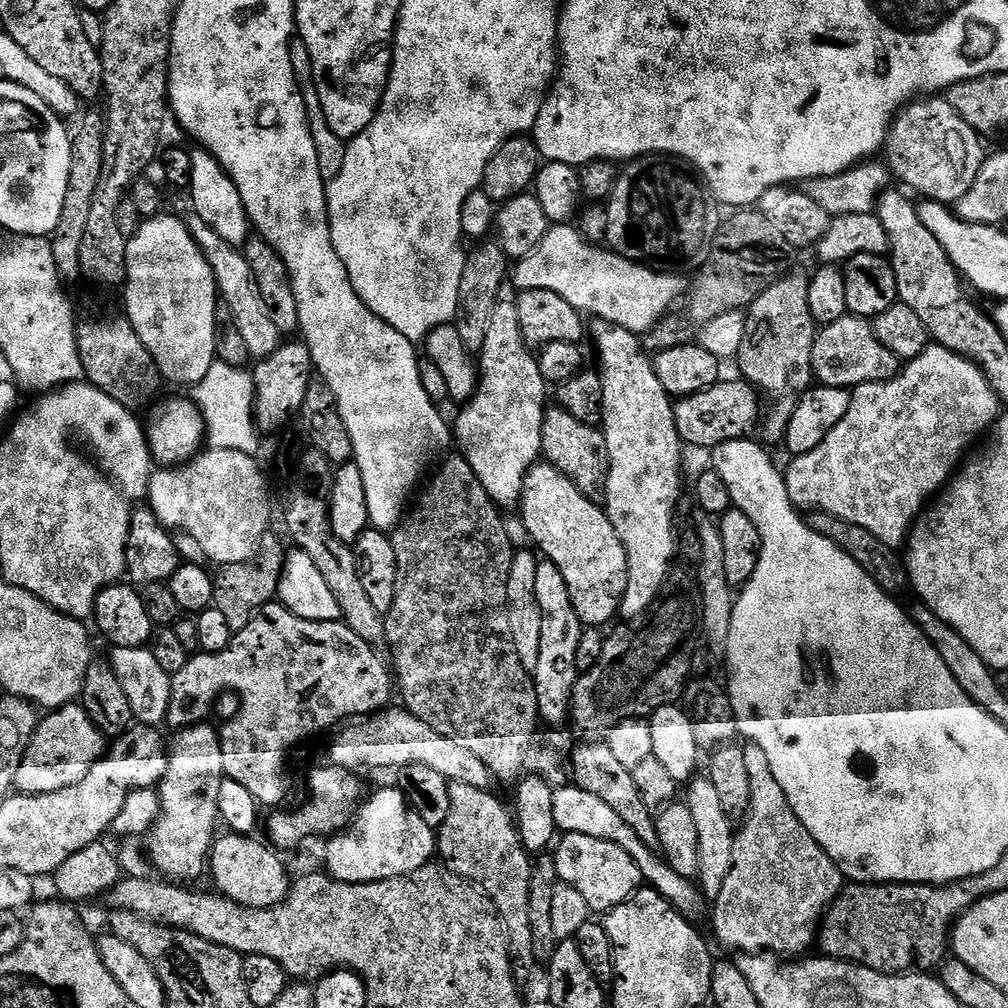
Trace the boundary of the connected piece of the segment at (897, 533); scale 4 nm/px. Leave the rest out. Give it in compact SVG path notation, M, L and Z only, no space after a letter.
M929 346L920 355L911 357L893 380L854 389L846 418L826 434L822 446L799 453L793 459L796 461L786 468L788 496L797 509L829 512L846 522L854 522L854 526L862 526L862 530L870 530L886 546L899 549L929 501L961 467L964 451L995 425L1001 412L996 391L975 362L949 348Z

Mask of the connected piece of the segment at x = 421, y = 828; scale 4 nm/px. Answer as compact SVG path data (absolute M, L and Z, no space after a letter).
M398 786L382 788L360 806L354 818L354 833L333 835L325 844L325 871L336 881L369 884L402 877L431 863L438 848L435 831L408 807Z

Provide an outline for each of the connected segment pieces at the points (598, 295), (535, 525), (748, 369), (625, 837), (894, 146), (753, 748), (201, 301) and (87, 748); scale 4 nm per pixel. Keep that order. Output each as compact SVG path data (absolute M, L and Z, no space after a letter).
M571 223L549 227L546 238L542 238L539 246L525 260L519 261L515 265L510 280L511 283L517 284L517 289L520 292L554 290L554 294L562 294L562 298L566 298L566 302L570 302L570 306L574 306L581 314L587 314L589 317L591 317L590 315L600 316L596 318L603 318L605 321L618 324L637 334L651 332L652 327L659 320L663 320L681 303L680 295L683 292L685 295L686 292L683 275L657 270L635 260L627 260L625 256L620 256L607 247L597 246L584 235L579 227L573 226Z
M538 462L524 475L524 493L520 495L518 512L524 515L524 528L537 544L539 555L562 570L580 623L605 626L620 616L620 603L628 581L626 550L607 511L587 495L591 496L566 474L547 462Z
M799 270L774 281L746 309L746 334L738 357L739 375L766 396L768 392L776 403L769 412L767 409L762 420L763 439L769 445L783 441L797 400L813 387L812 359L817 331L814 314L810 314L810 279Z
M575 786L557 787L554 794L554 822L561 833L586 834L590 838L602 838L622 846L622 850L626 850L626 854L630 854L630 858L634 858L641 877L655 891L666 897L679 912L692 914L692 911L699 906L700 900L702 901L699 887L687 877L678 874L678 870L671 868L659 851L647 848L642 842L642 838L638 838L638 834L634 834L634 830L630 830L630 826L626 826L626 822L622 822L622 818L618 818L618 810L613 810L595 794L584 792Z
M917 98L911 104L896 113L892 127L888 130L886 141L886 163L892 170L893 177L905 184L905 189L913 188L929 201L945 206L956 206L967 192L974 186L979 171L986 159L981 133L970 127L961 116L950 106L947 98Z
M751 742L743 745L746 754L746 766L750 773L750 802L748 803L748 814L744 817L739 825L736 841L734 842L734 858L730 866L730 874L726 874L726 883L722 886L722 894L718 894L718 898L714 901L716 908L712 912L712 928L716 931L716 936L728 948L737 948L740 954L771 954L781 958L800 958L805 955L804 951L808 947L815 945L818 940L818 929L820 921L824 919L826 909L836 901L836 896L840 893L840 889L845 887L846 877L841 872L840 867L830 858L830 854L826 854L826 850L822 850L822 846L818 846L818 842L810 834L810 830L806 830L806 826L802 826L802 822L798 818L798 814L794 814L794 810L790 806L790 802L786 798L786 790L782 790L782 786L778 786L778 778L774 778L774 770L770 770L770 761L766 758L766 750L762 750L762 746Z
M161 214L152 219L145 219L141 223L140 229L134 235L128 237L128 245L126 246L126 280L122 285L123 292L124 308L128 311L125 312L126 318L134 326L138 338L142 338L142 346L146 346L146 350L150 350L161 377L167 383L169 380L172 384L188 384L188 386L195 386L198 382L202 382L202 378L206 378L206 373L210 371L210 366L218 359L216 354L216 337L218 335L216 300L218 304L218 293L216 291L216 279L214 278L212 263L204 256L204 251L198 246L198 242L192 236L192 231L188 229L188 225L183 219L179 220L178 217L167 216L167 214Z
M73 702L64 708L49 711L41 719L18 766L15 791L26 795L46 795L74 787L89 774L91 767L101 760L105 752L104 733L98 730L98 726L94 726L79 703Z

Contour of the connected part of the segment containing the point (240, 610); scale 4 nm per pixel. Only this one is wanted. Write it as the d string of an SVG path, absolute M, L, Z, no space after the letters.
M269 530L249 560L225 564L215 573L212 602L215 608L222 610L232 633L238 633L246 626L250 626L250 622L263 613L264 607L277 599L279 582L284 573L285 557L286 549L284 550L283 542L275 536L275 531Z

